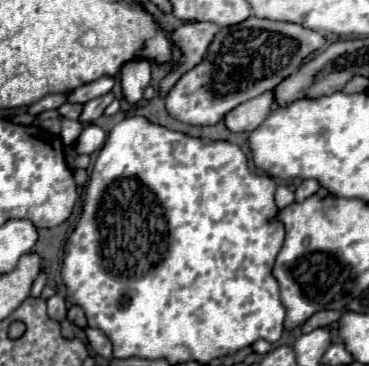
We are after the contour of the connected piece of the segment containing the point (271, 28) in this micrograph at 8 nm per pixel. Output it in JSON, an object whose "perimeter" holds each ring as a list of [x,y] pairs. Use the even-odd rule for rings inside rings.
{"perimeter":[[[250,16],[240,24],[220,28],[208,46],[204,60],[188,70],[168,92],[164,100],[166,112],[184,124],[214,126],[222,122],[224,116],[238,104],[278,86],[324,42],[326,40],[318,32],[300,24],[274,22],[256,16]]]}

